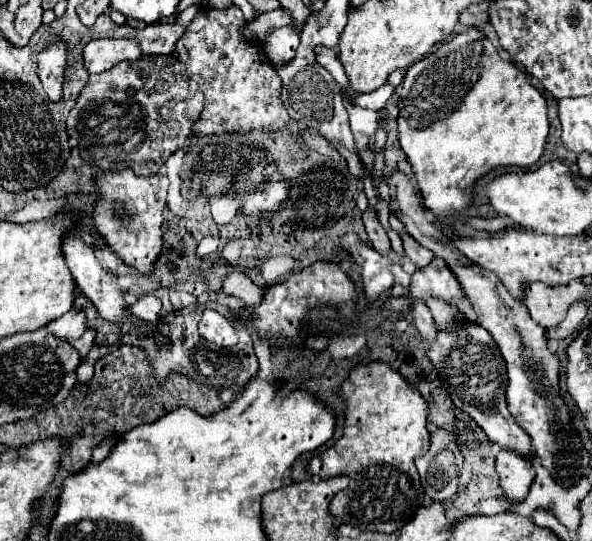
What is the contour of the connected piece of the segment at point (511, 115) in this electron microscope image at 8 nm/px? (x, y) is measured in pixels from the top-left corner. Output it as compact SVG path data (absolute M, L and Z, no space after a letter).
M471 26L471 28L467 28L465 32L455 34L453 40L441 42L439 48L437 48L433 54L425 56L423 60L415 62L413 66L409 66L409 70L407 70L407 74L405 74L405 80L403 80L403 84L401 84L397 126L399 126L399 144L401 144L403 152L407 154L409 164L413 166L413 172L415 172L417 182L419 182L419 190L421 190L421 194L423 194L423 206L425 206L427 210L435 212L435 214L441 218L441 216L449 216L449 214L453 214L453 212L457 212L457 210L467 208L469 202L471 202L471 196L469 196L469 194L471 194L473 182L475 182L479 176L487 174L491 168L495 168L495 166L523 166L523 168L527 168L527 166L533 166L533 164L541 158L543 148L545 148L545 140L547 140L547 134L549 134L547 100L545 100L543 92L531 82L531 76L529 76L525 70L521 70L521 68L519 68L517 64L513 64L511 60L501 58L499 52L497 52L497 48L493 46L493 42L485 36L485 32L479 30L479 28L475 28L475 26Z

